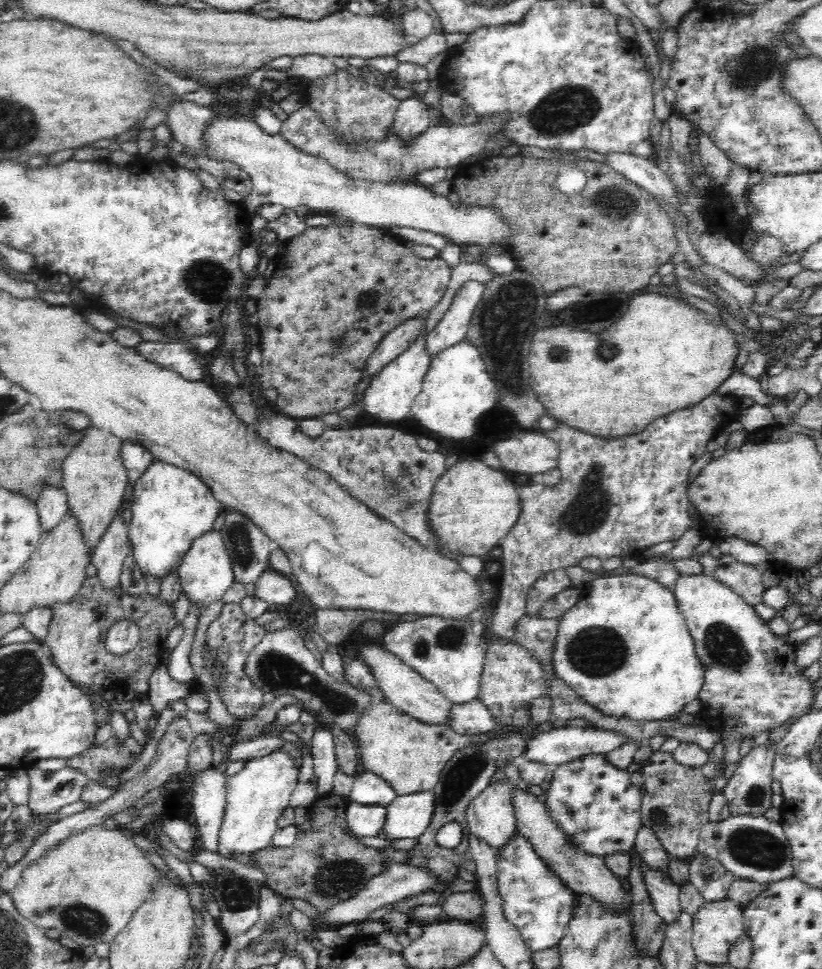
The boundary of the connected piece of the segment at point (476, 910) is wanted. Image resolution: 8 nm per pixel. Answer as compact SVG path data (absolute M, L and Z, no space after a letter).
M476 890L452 893L443 900L440 906L445 918L472 922L481 915L483 900Z

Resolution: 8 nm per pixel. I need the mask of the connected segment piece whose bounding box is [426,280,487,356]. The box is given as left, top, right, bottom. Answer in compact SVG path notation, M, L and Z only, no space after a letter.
M466 280L458 286L452 303L441 314L442 318L428 334L426 341L432 356L467 336L475 318L474 310L483 300L486 290L487 286L476 280Z

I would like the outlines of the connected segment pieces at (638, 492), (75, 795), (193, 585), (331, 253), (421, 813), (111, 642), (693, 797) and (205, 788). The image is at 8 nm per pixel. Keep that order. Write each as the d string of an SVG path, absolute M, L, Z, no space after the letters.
M711 395L699 404L677 410L666 418L658 418L640 434L624 436L616 440L604 440L588 436L579 430L557 424L555 430L544 432L559 446L559 469L564 482L558 488L545 488L538 479L515 489L518 493L520 514L509 533L499 543L502 549L501 571L497 578L500 598L494 617L483 638L485 646L490 644L518 644L518 624L526 614L524 594L528 587L548 571L580 565L586 557L600 560L617 555L632 557L636 550L647 550L652 545L667 541L678 541L680 536L693 527L688 515L688 484L690 468L706 452L706 444L723 426L738 419L738 398L732 395Z
M31 766L28 772L31 781L29 807L34 814L56 812L78 802L80 793L89 782L84 775L67 767L44 772Z
M207 530L192 540L188 550L182 555L178 566L178 574L182 583L182 591L188 592L192 600L208 596L208 600L219 600L224 592L235 582L232 563L225 548L224 539L218 530Z
M354 223L328 224L328 226L306 227L306 229L301 234L295 235L294 237L289 239L286 242L286 244L284 244L284 249L284 254L280 256L278 260L275 261L276 270L273 274L272 280L268 282L268 284L265 286L263 293L257 299L255 316L258 317L258 324L256 326L256 329L258 330L258 338L260 338L260 342L258 342L257 345L259 345L260 352L262 353L262 360L260 360L261 365L258 367L259 381L264 390L270 387L276 388L276 390L278 390L279 396L277 400L274 402L273 406L275 410L278 410L282 414L285 414L286 416L292 417L297 420L316 418L317 414L321 414L322 411L340 411L342 409L350 407L351 405L354 405L354 387L356 386L356 383L359 381L359 378L361 377L367 358L370 356L370 354L372 354L372 351L380 344L380 342L382 342L382 340L389 333L392 333L392 330L398 329L398 326L401 326L406 322L416 321L417 319L425 319L430 310L432 310L434 306L438 306L438 304L440 304L440 301L446 295L446 290L448 290L448 284L450 284L451 282L451 267L449 266L447 260L444 260L439 256L428 260L416 258L416 256L412 255L410 244L405 244L400 240L393 238L391 234L385 229L376 230L375 228L370 228L364 225L356 225Z
M434 790L399 796L396 802L387 808L389 818L383 836L390 840L420 838L435 818L436 806L437 795Z
M118 619L107 628L105 634L106 649L109 653L123 655L138 644L141 630L134 619Z
M658 751L653 753L646 764L640 768L644 777L645 794L641 801L641 823L650 825L664 845L666 852L676 857L689 859L697 852L697 846L702 828L709 823L709 805L711 792L715 789L714 780L702 775L702 767L689 768L676 762L672 753Z
M215 768L208 770L195 787L193 818L197 827L197 846L213 851L227 808L227 776Z

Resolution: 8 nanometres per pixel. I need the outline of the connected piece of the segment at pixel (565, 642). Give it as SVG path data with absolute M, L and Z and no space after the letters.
M621 571L611 574L603 573L602 578L590 582L588 586L581 590L582 593L578 602L562 616L560 634L558 634L558 640L556 640L554 665L556 665L556 671L558 671L558 675L560 675L562 680L566 681L572 689L580 693L588 701L588 704L596 705L604 713L636 720L653 721L674 716L678 712L682 712L688 704L692 704L698 698L698 694L704 684L704 672L706 672L706 669L704 669L704 665L702 665L702 661L700 661L700 657L698 657L698 653L695 651L692 635L688 630L684 617L678 610L673 592L668 587L662 586L659 582L646 578L644 575Z

